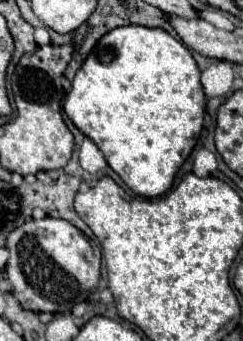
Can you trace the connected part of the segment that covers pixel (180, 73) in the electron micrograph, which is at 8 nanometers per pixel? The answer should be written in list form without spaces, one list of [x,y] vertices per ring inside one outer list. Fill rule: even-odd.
[[[138,25],[112,29],[96,43],[72,79],[72,89],[64,101],[64,111],[72,123],[98,145],[106,163],[136,195],[142,197],[158,197],[172,187],[176,171],[188,159],[200,137],[204,107],[206,97],[200,85],[200,71],[188,47],[164,29]]]

